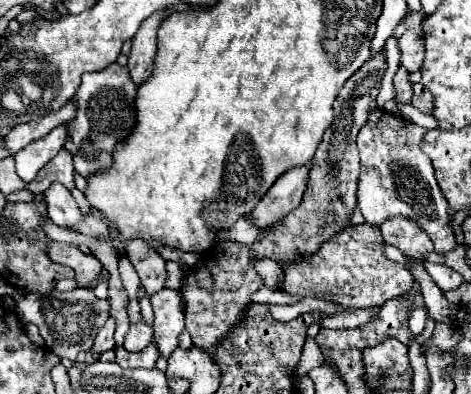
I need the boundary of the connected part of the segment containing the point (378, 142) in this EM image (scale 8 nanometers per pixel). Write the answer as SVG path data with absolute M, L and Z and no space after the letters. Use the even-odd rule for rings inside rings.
M371 111L365 127L359 131L357 149L361 155L361 173L357 185L357 207L369 225L383 225L389 217L409 217L429 233L435 253L453 251L455 235L449 225L447 201L435 181L429 157L421 151L421 139L427 129L395 117L387 111Z

